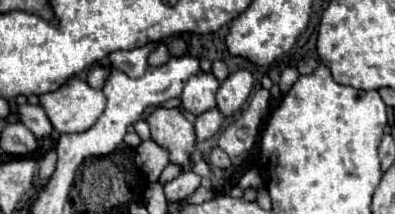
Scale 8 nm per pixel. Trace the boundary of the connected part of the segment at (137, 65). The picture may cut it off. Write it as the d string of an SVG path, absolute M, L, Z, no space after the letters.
M147 44L143 48L135 48L135 50L129 50L129 52L113 52L107 56L107 62L117 68L117 70L123 70L127 76L131 78L139 78L145 74L145 70L149 68L147 64L147 56L149 52L155 48L157 44Z

